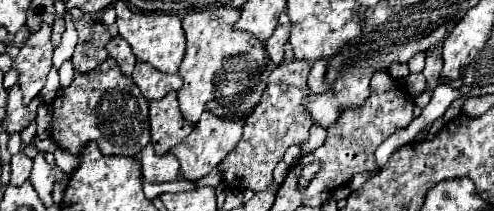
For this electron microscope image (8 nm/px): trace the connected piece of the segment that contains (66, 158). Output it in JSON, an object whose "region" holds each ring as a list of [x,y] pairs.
{"region":[[[55,149],[55,165],[65,173],[65,175],[69,175],[69,173],[73,173],[73,169],[77,169],[77,155],[71,155],[71,153],[65,153],[63,149]]]}

